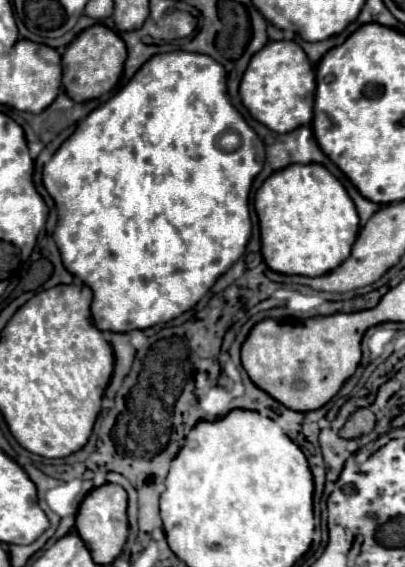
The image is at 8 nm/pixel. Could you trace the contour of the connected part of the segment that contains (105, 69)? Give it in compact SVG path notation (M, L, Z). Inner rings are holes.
M93 25L85 29L83 33L77 35L77 39L63 53L61 65L63 65L65 93L73 101L89 101L89 99L101 97L103 93L109 93L121 77L125 57L127 57L125 43L121 41L117 33L113 33L105 25Z

